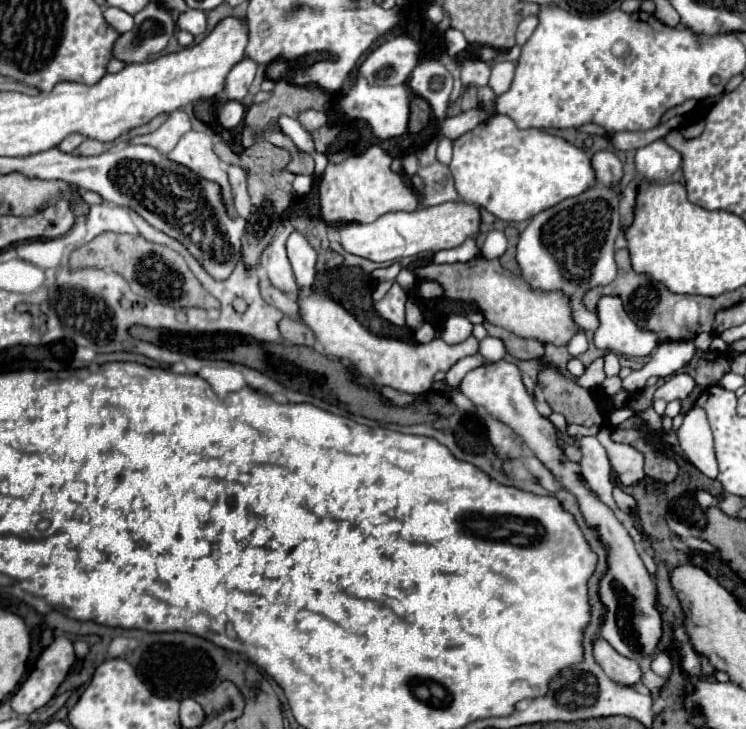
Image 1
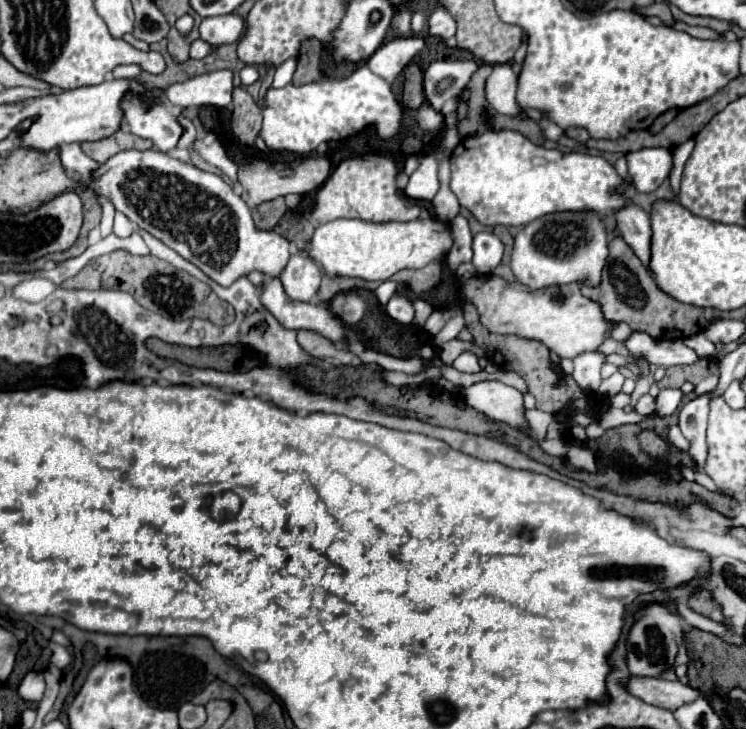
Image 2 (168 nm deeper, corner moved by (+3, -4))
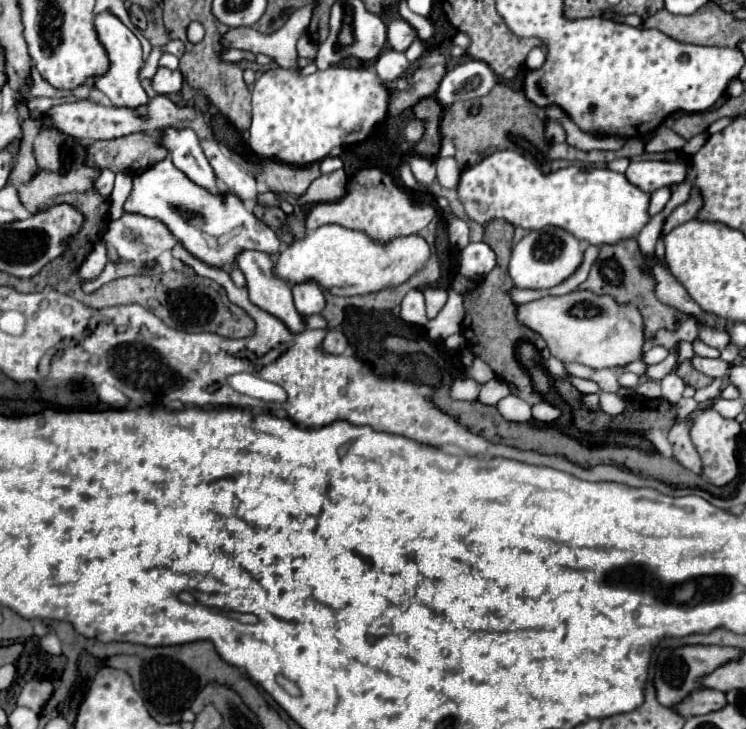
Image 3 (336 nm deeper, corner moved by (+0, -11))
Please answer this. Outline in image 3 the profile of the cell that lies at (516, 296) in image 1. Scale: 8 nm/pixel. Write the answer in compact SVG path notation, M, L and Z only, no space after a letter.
M572 291L568 295L546 295L540 297L536 301L518 305L516 309L516 319L518 323L522 323L524 327L536 331L546 343L550 353L560 359L562 363L580 363L580 365L588 365L594 369L604 369L604 367L616 367L616 365L626 365L630 361L642 359L642 315L638 311L636 305L616 305L616 301L608 295L598 297L592 291Z

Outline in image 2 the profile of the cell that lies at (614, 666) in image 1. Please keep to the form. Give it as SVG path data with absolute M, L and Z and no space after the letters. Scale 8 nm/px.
M633 676L633 694L641 696L641 700L647 704L675 712L677 708L695 702L701 696L701 690L693 688L691 684Z

